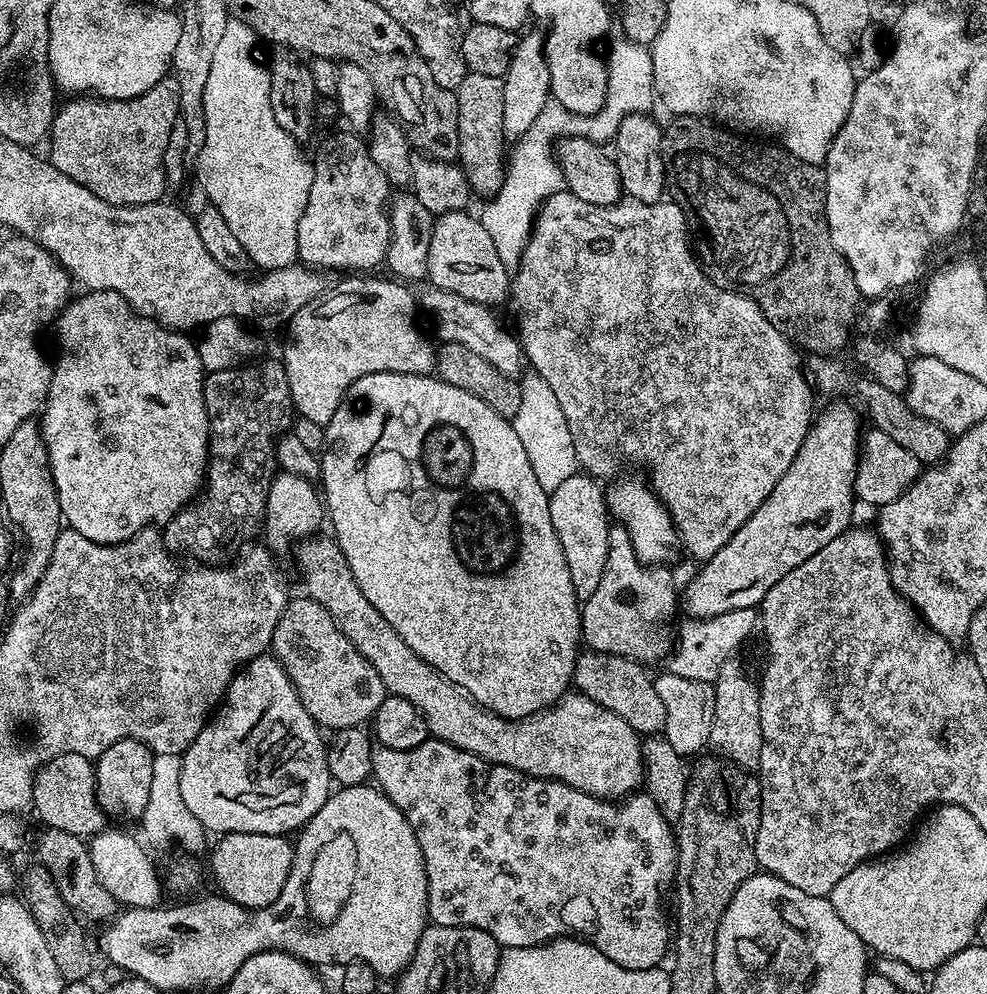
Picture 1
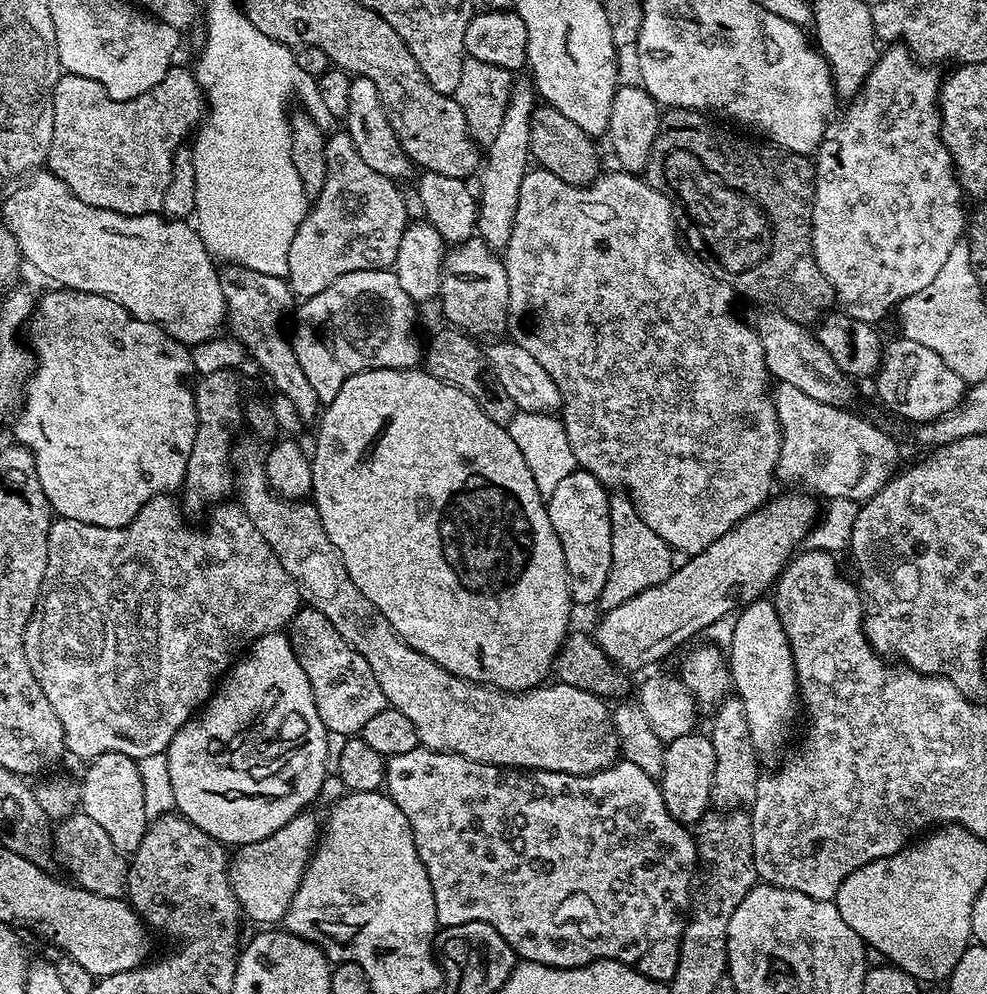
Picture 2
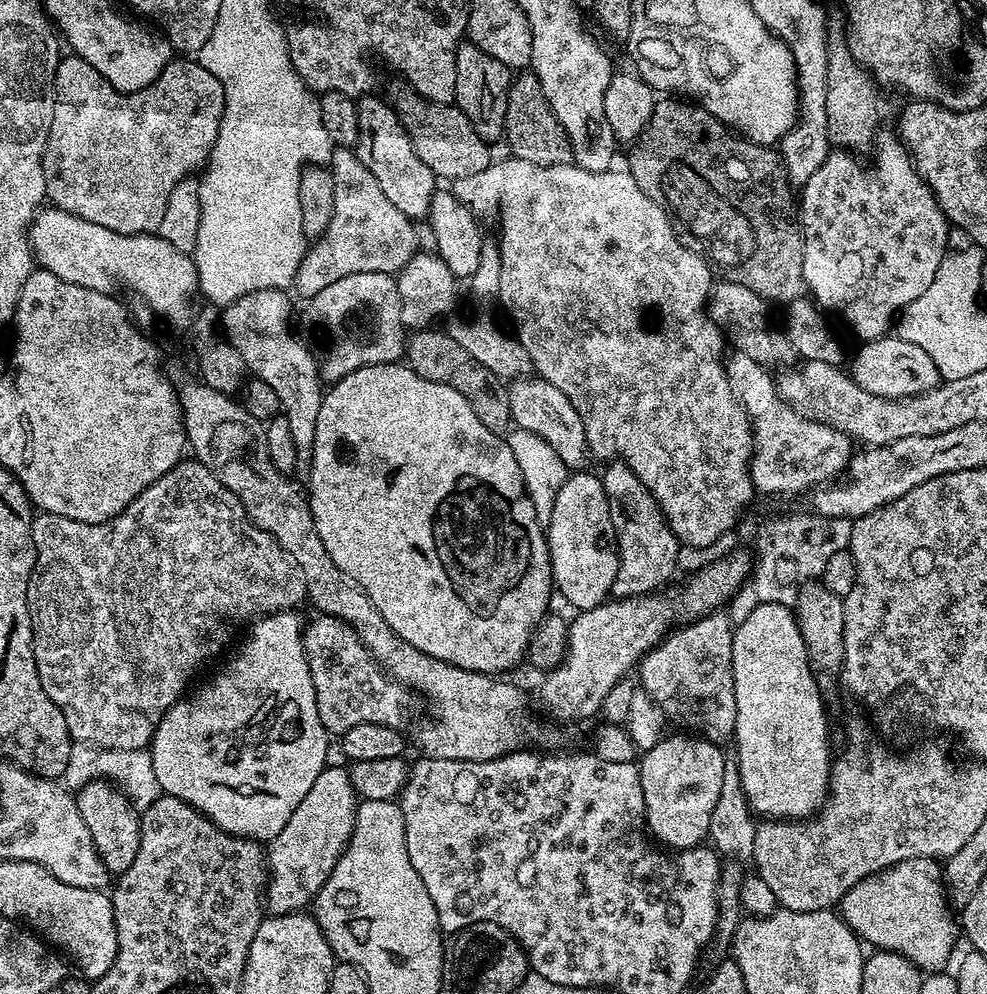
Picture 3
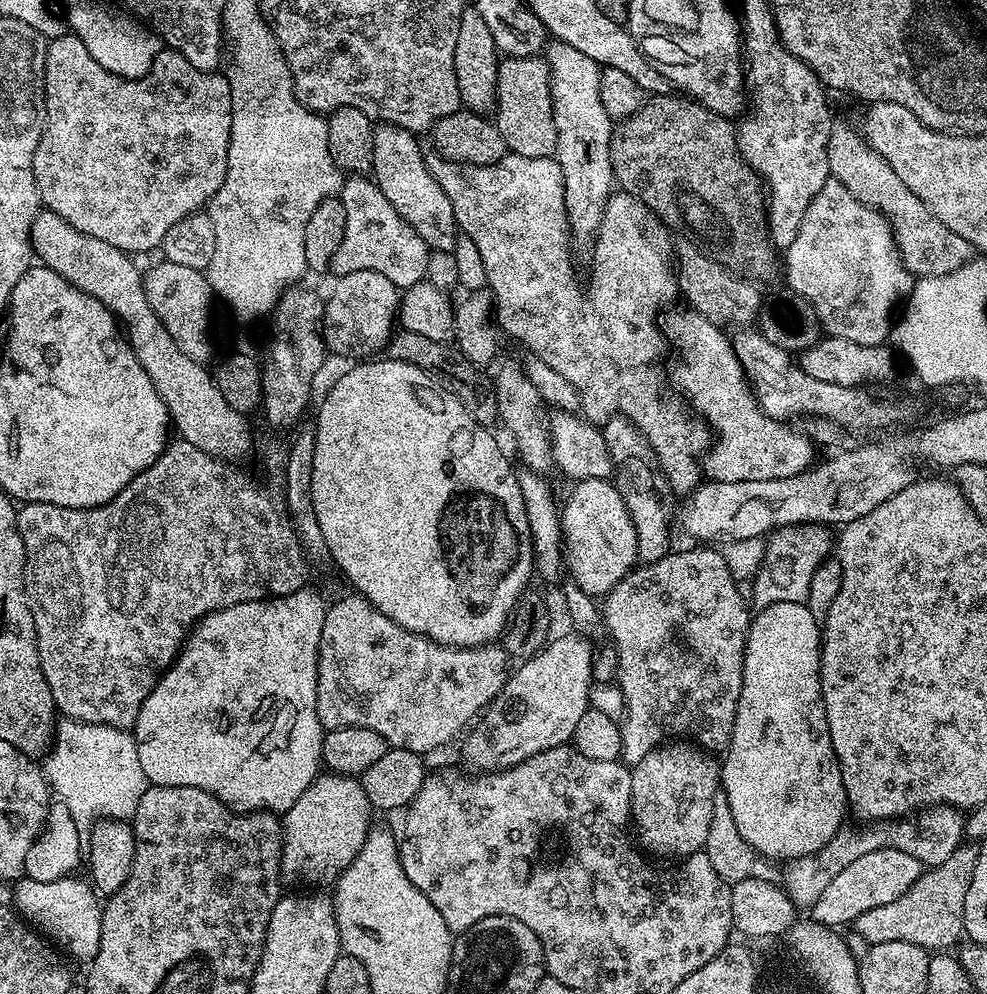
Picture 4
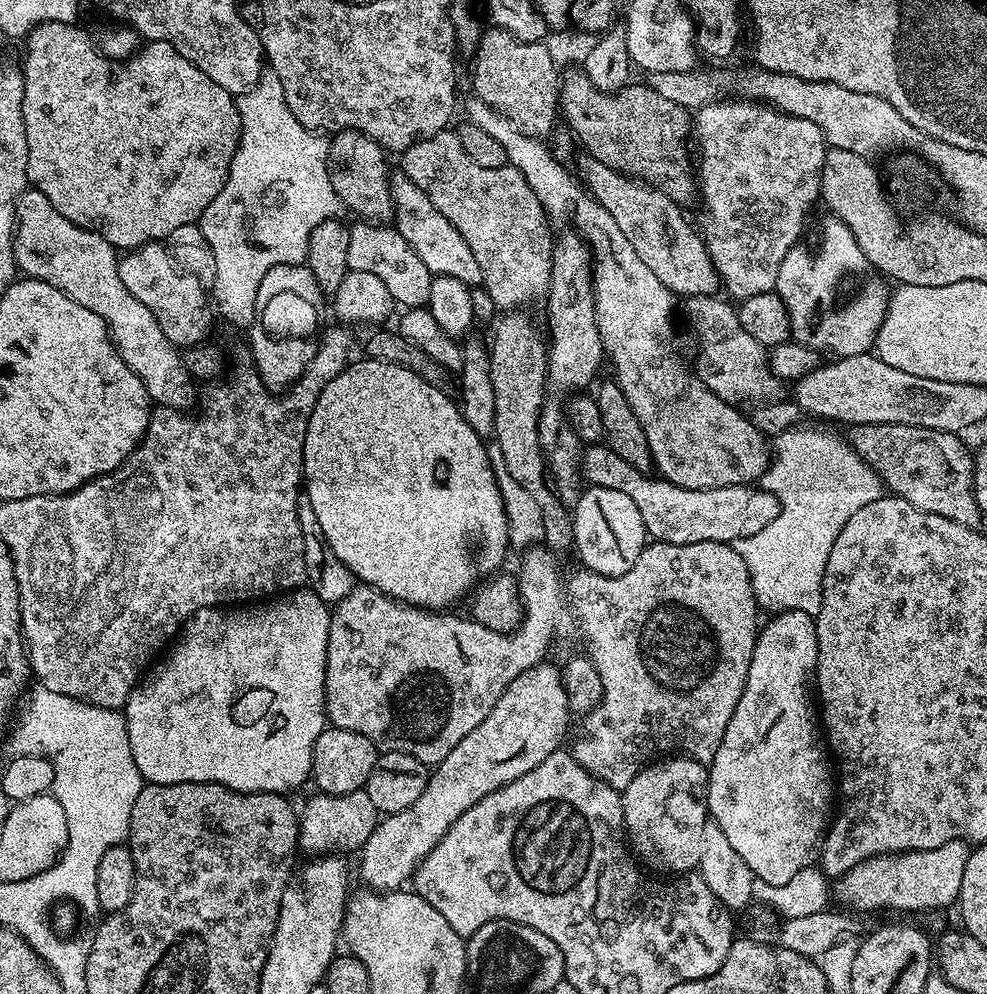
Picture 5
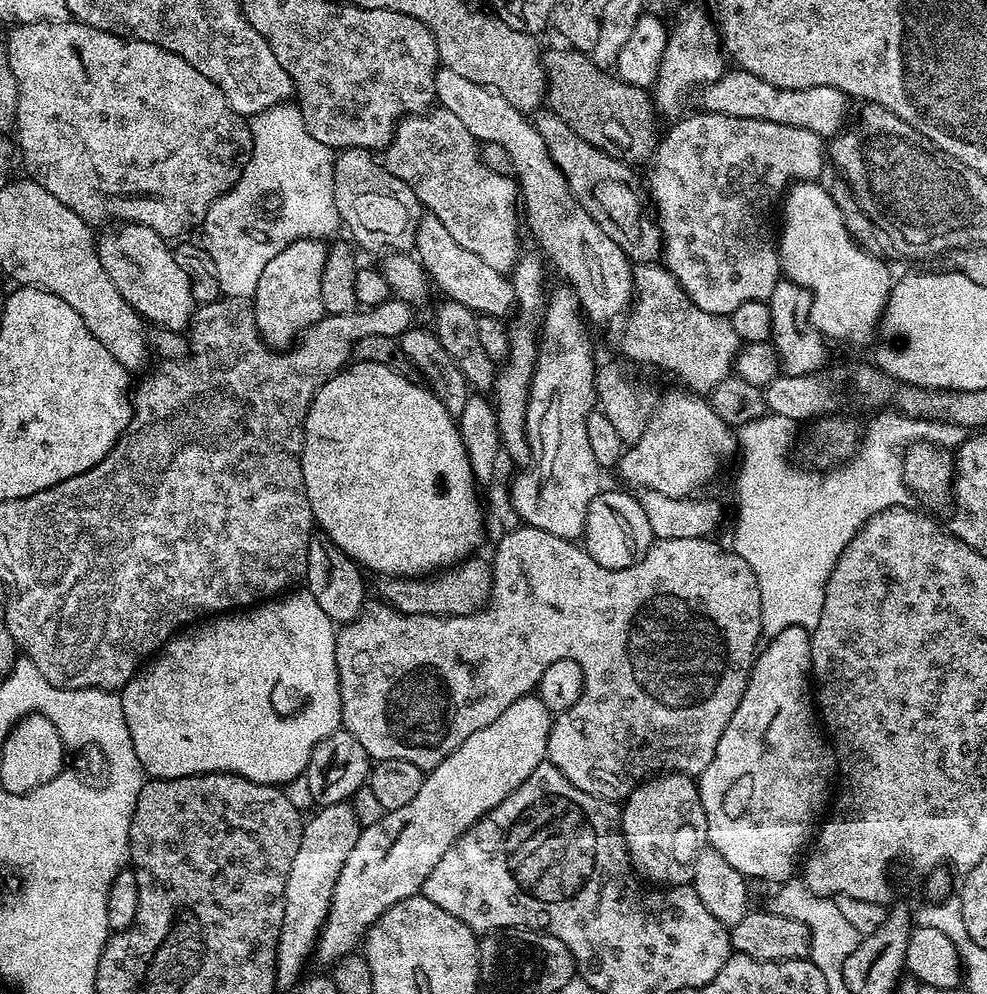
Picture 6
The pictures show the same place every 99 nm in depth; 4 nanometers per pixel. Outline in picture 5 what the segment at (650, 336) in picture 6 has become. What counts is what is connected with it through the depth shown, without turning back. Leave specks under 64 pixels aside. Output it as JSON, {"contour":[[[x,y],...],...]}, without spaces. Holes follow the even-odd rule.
{"contour":[[[716,294],[689,296],[686,300],[688,320],[700,347],[700,379],[711,392],[729,402],[753,400],[751,403],[759,406],[781,399],[785,395],[785,385],[772,373],[769,349],[744,329],[739,311],[727,299],[719,300],[718,297]]]}

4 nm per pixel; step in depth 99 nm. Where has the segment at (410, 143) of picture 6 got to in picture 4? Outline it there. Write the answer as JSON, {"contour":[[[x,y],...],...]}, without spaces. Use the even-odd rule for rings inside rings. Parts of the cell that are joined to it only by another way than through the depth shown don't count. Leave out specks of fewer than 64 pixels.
{"contour":[[[432,154],[432,156],[429,155],[427,157],[427,162],[430,174],[434,174],[434,182],[438,182],[438,186],[442,186],[442,190],[446,190],[446,198],[450,198],[450,202],[454,206],[454,218],[456,219],[457,229],[465,237],[473,240],[474,245],[478,248],[478,253],[482,256],[482,265],[485,267],[486,278],[488,279],[487,287],[490,289],[494,301],[494,319],[501,333],[508,335],[509,332],[514,339],[525,344],[532,351],[531,355],[535,359],[542,361],[544,366],[550,370],[558,370],[558,374],[562,374],[562,378],[566,378],[566,382],[570,382],[570,386],[574,386],[574,390],[578,390],[580,409],[584,419],[597,426],[603,426],[610,417],[622,415],[630,422],[634,422],[636,429],[644,435],[644,441],[648,443],[654,460],[656,456],[657,461],[655,460],[655,463],[658,465],[658,468],[658,463],[660,463],[661,469],[659,468],[659,471],[664,479],[667,480],[669,489],[676,494],[684,491],[684,493],[687,493],[690,486],[697,483],[698,460],[695,460],[695,456],[700,458],[707,453],[712,446],[714,433],[699,415],[693,414],[691,411],[688,411],[689,413],[683,412],[678,405],[671,404],[660,393],[660,376],[656,373],[655,364],[656,359],[663,354],[664,348],[666,352],[666,341],[663,332],[660,330],[658,313],[661,311],[660,303],[667,296],[673,295],[675,297],[677,295],[678,285],[673,261],[670,259],[669,253],[668,256],[664,253],[668,248],[668,236],[656,225],[657,217],[649,212],[648,207],[643,202],[626,191],[620,190],[608,197],[608,205],[604,208],[604,217],[600,223],[600,231],[594,240],[596,253],[592,256],[592,285],[589,286],[588,292],[583,292],[580,289],[579,282],[576,281],[576,272],[572,269],[572,252],[568,249],[568,240],[570,241],[568,207],[564,197],[564,179],[562,178],[562,170],[558,161],[552,156],[526,158],[525,156],[506,154],[496,164],[459,164],[453,160],[447,160],[445,156]]]}

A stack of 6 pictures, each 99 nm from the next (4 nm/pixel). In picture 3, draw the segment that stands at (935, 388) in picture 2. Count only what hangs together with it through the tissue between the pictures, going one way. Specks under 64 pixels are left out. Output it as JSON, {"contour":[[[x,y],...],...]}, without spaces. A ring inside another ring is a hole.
{"contour":[[[885,334],[876,340],[865,340],[859,346],[861,348],[850,356],[850,375],[853,382],[869,394],[901,400],[928,392],[941,383],[940,371],[938,366],[934,366],[930,354],[926,354],[926,350],[921,350],[919,346],[914,346],[914,342],[906,342],[898,334]]]}

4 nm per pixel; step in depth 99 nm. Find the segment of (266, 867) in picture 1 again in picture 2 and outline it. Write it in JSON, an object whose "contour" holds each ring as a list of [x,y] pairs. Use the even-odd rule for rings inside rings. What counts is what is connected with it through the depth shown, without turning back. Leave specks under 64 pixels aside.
{"contour":[[[309,811],[291,819],[281,830],[270,834],[262,842],[241,845],[229,863],[229,876],[243,915],[260,923],[274,926],[283,921],[294,894],[304,877],[305,870],[319,843],[320,822]]]}

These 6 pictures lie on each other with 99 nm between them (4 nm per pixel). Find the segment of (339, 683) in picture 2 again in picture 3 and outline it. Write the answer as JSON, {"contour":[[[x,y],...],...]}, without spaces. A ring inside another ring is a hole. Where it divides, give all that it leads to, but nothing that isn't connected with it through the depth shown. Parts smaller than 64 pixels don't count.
{"contour":[[[323,614],[315,618],[317,620],[304,629],[304,653],[314,682],[322,726],[330,734],[343,734],[350,726],[362,726],[362,722],[378,722],[403,729],[404,719],[408,716],[409,689],[397,680],[389,679],[349,624]]]}

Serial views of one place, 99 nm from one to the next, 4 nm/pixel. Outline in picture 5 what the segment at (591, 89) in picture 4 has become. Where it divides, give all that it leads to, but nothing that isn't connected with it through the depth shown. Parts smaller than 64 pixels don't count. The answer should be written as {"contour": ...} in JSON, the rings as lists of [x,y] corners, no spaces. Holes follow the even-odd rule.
{"contour":[[[579,235],[559,237],[552,250],[552,280],[546,289],[548,296],[548,326],[552,334],[548,344],[548,378],[547,383],[561,388],[567,394],[584,390],[596,376],[600,368],[600,360],[605,359],[604,344],[600,341],[596,325],[596,303],[592,289],[592,250]]]}

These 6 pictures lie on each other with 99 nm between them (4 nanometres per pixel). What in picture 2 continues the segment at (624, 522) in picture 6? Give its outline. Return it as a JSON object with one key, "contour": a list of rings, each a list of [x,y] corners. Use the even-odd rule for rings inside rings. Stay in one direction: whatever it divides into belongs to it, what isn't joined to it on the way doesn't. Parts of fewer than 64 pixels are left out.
{"contour":[[[577,470],[558,485],[554,494],[547,497],[550,526],[562,542],[562,554],[566,558],[566,570],[570,582],[570,594],[577,605],[599,601],[602,586],[610,574],[610,499],[609,489],[594,474]]]}

